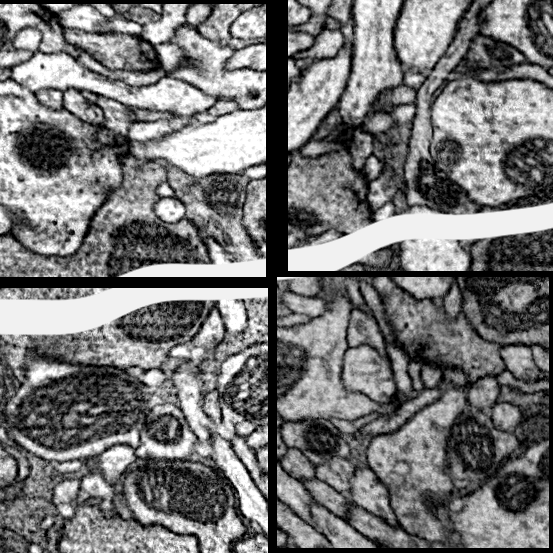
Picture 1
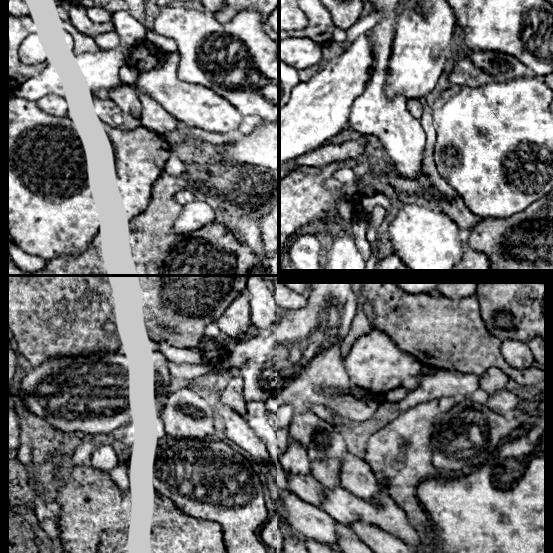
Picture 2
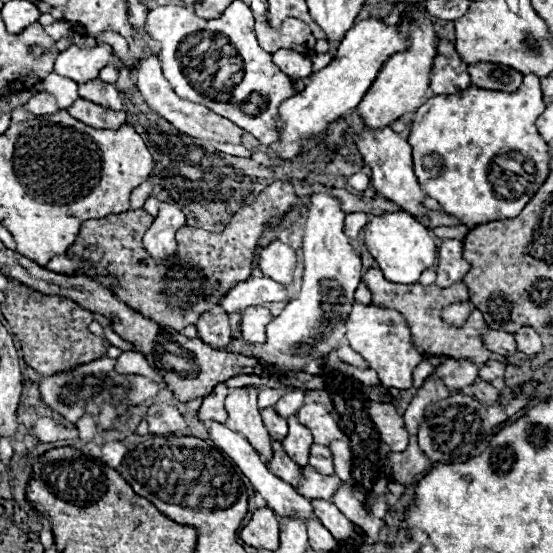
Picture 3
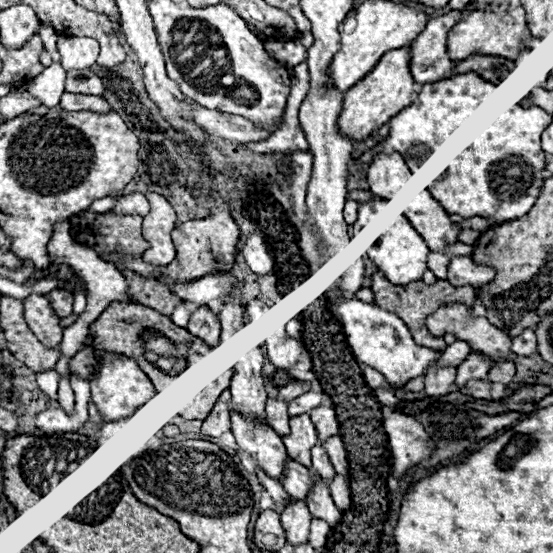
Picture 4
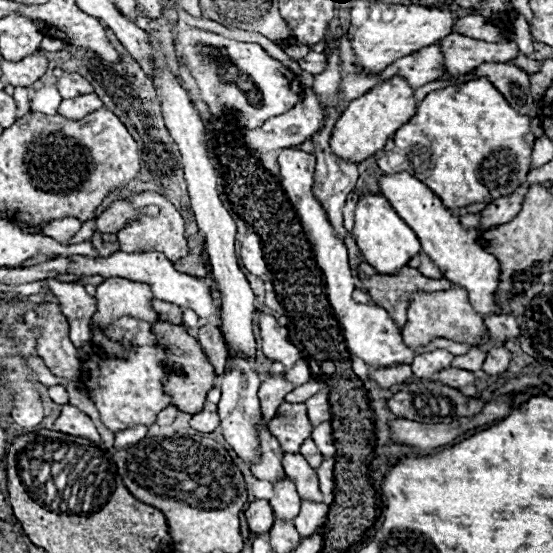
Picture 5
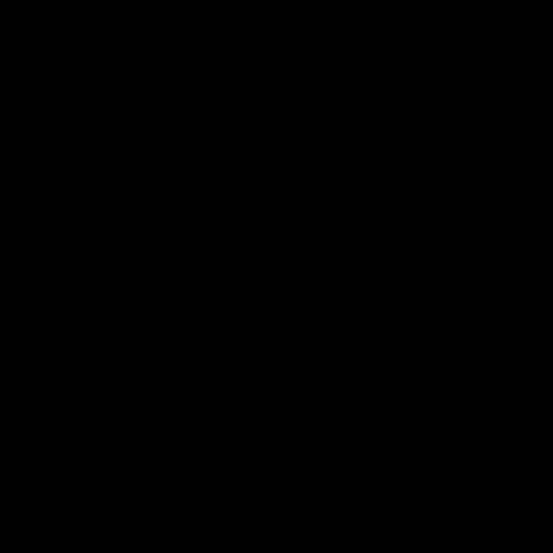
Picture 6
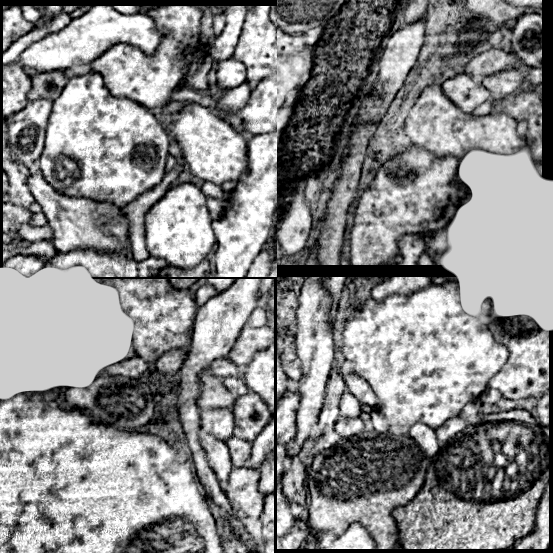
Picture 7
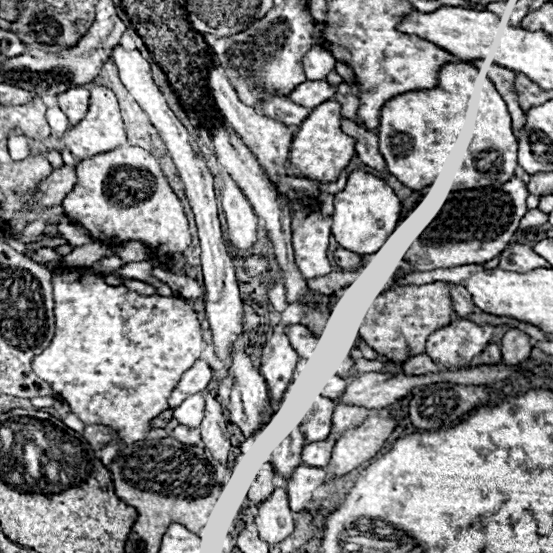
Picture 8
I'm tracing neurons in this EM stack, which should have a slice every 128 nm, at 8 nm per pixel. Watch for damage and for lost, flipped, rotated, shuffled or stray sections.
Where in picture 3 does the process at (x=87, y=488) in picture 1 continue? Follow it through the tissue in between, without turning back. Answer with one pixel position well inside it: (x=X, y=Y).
(x=113, y=453)

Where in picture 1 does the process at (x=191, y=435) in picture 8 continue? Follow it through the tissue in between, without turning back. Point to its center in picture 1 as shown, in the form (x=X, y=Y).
(x=212, y=409)

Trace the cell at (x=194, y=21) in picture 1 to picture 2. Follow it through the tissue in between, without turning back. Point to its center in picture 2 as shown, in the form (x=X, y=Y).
(x=214, y=1)

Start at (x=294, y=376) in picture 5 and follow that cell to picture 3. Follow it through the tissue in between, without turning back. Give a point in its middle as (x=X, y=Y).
(x=267, y=398)

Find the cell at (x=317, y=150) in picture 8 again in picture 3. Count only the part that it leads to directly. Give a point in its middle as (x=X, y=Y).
(x=405, y=77)

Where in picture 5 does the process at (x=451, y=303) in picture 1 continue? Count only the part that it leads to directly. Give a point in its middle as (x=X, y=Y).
(x=456, y=251)

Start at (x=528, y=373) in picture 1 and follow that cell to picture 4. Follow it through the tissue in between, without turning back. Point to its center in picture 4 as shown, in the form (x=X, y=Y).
(x=478, y=332)

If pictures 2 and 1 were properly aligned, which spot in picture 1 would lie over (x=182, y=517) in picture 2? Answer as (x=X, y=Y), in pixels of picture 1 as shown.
(x=154, y=533)

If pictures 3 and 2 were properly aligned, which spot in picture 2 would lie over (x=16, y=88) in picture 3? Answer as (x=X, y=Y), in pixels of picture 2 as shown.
(x=13, y=87)

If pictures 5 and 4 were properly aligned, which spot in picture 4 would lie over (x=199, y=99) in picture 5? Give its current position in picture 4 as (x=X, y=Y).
(x=188, y=88)

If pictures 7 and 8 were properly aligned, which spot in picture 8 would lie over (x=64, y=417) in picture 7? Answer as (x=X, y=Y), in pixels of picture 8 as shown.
(x=498, y=422)

